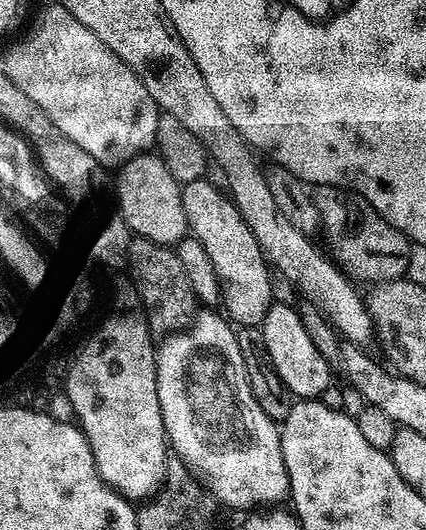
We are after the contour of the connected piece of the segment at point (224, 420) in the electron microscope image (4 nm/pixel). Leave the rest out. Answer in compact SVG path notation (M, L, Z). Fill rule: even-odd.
M203 310L193 327L173 334L157 346L158 396L166 437L173 454L205 476L205 486L221 504L245 509L274 505L285 500L290 489L282 456L282 433L279 424L260 409L260 401L252 397L237 330L221 314L214 314L218 313Z

